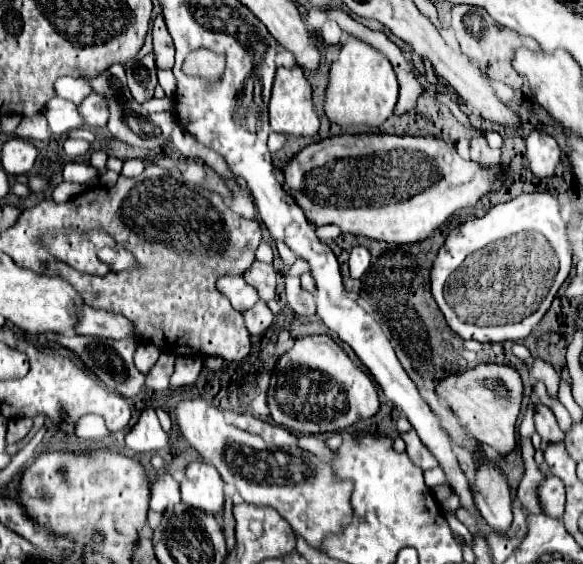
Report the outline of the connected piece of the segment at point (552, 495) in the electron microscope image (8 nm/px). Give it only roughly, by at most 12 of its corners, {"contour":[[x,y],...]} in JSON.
{"contour":[[543,479],[539,499],[543,513],[559,519],[565,505],[563,481]]}

